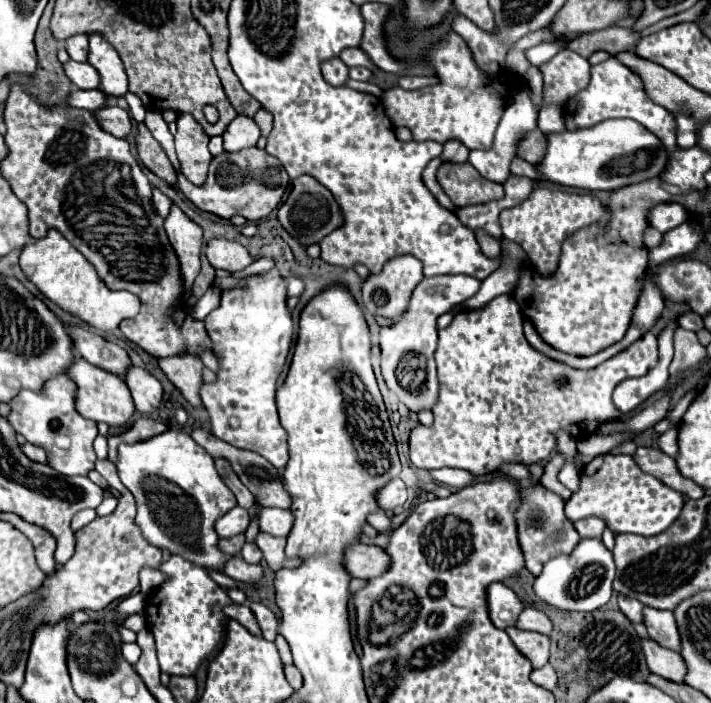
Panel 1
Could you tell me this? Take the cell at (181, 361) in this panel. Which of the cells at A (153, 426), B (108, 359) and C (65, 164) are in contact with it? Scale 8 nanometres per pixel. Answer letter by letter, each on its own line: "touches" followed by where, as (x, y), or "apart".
A: apart
B: apart
C: touches (178, 353)

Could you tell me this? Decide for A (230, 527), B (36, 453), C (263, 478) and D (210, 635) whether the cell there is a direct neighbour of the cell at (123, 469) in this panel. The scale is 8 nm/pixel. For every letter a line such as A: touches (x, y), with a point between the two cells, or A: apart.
A: touches (218, 518)
B: apart
C: touches (201, 446)
D: touches (188, 560)

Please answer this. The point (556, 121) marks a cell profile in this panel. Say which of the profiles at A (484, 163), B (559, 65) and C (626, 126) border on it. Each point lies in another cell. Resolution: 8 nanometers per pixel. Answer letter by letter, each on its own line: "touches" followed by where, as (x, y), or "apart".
A: touches (537, 119)
B: touches (553, 103)
C: touches (556, 131)

